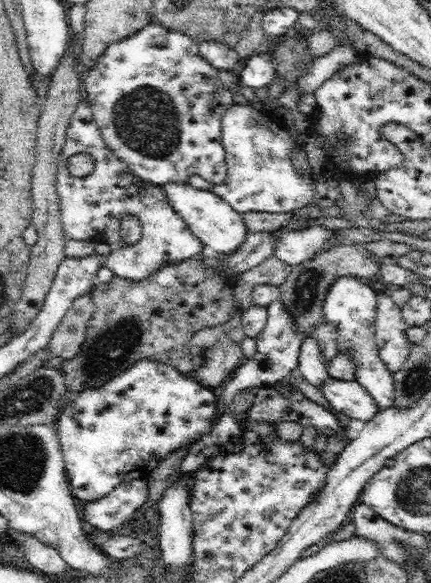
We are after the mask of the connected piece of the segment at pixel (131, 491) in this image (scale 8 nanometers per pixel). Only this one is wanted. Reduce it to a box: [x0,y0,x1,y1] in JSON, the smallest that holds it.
[84,479,149,531]

